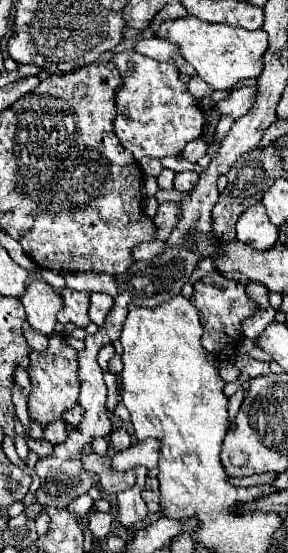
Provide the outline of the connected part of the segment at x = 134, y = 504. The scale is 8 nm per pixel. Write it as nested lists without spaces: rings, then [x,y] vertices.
[[[137,467],[135,469],[135,485],[119,495],[115,495],[117,501],[117,511],[119,511],[119,521],[125,527],[131,527],[133,523],[141,521],[147,515],[147,507],[141,499],[141,489],[145,485],[145,477],[147,477],[147,469],[145,467]]]

